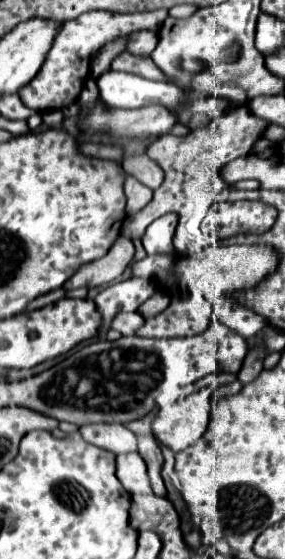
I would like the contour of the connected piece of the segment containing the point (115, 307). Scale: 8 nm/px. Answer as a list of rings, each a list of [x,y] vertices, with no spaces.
[[[129,278],[117,284],[107,286],[103,292],[97,294],[93,302],[97,302],[97,310],[101,314],[101,328],[99,338],[105,340],[105,334],[109,330],[111,320],[119,312],[135,312],[147,298],[155,294],[157,286],[147,278]]]

